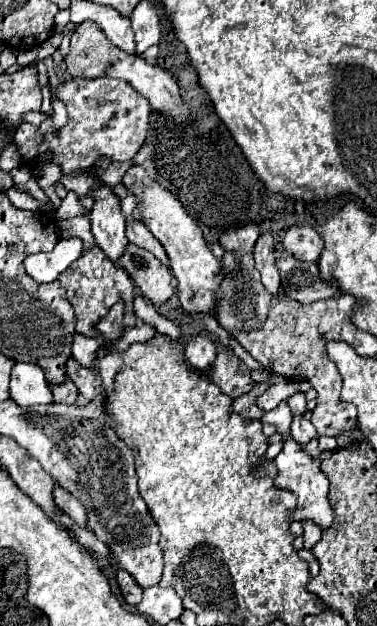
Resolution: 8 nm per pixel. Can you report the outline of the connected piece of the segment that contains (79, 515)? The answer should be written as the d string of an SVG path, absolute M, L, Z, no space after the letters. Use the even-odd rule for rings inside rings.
M54 484L52 496L54 496L56 506L58 506L62 512L66 512L68 516L72 516L72 518L76 520L76 524L80 524L82 528L86 528L86 512L84 512L82 504L80 504L74 496L70 496L70 494L68 494L64 488L60 488L58 484Z

